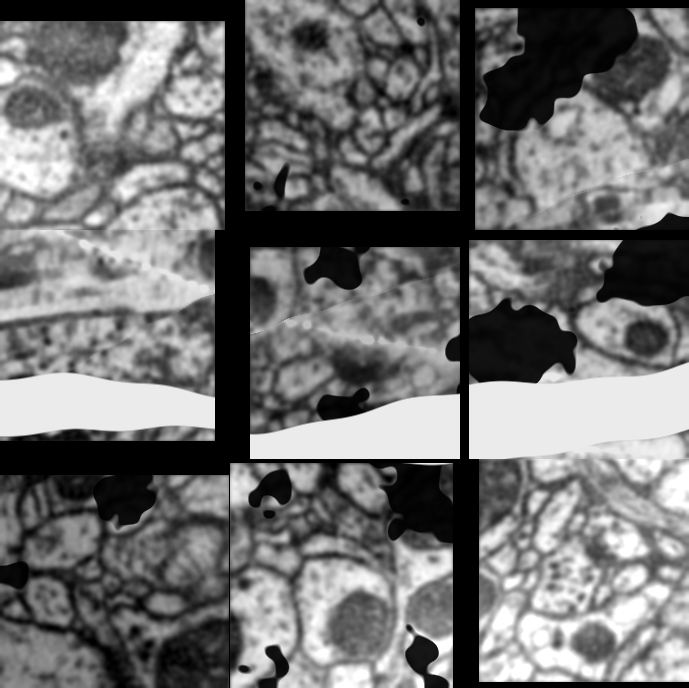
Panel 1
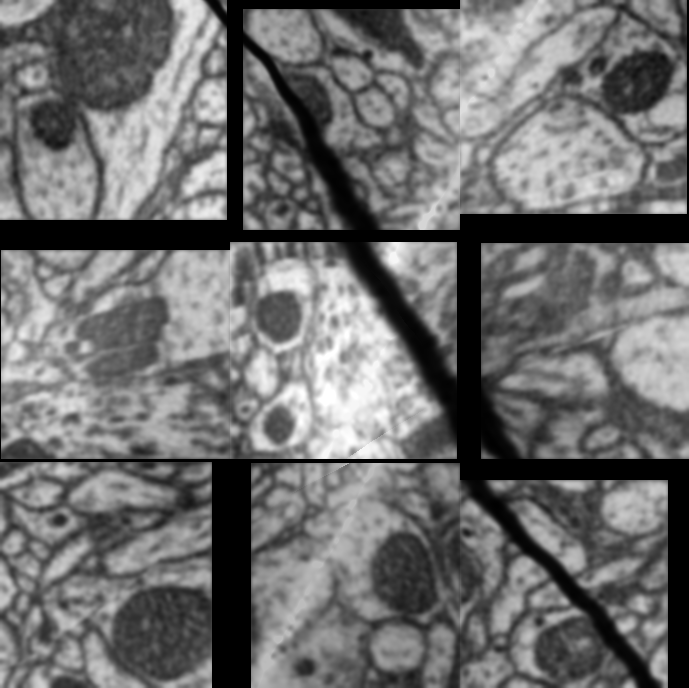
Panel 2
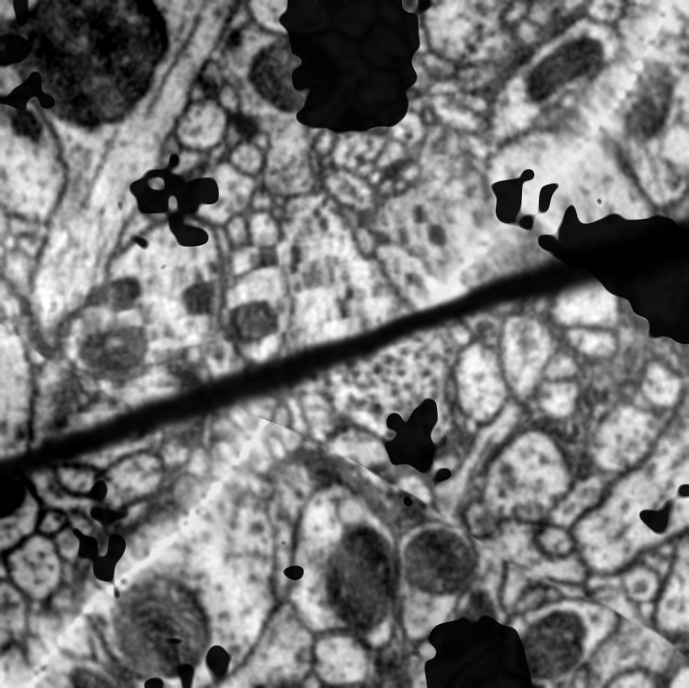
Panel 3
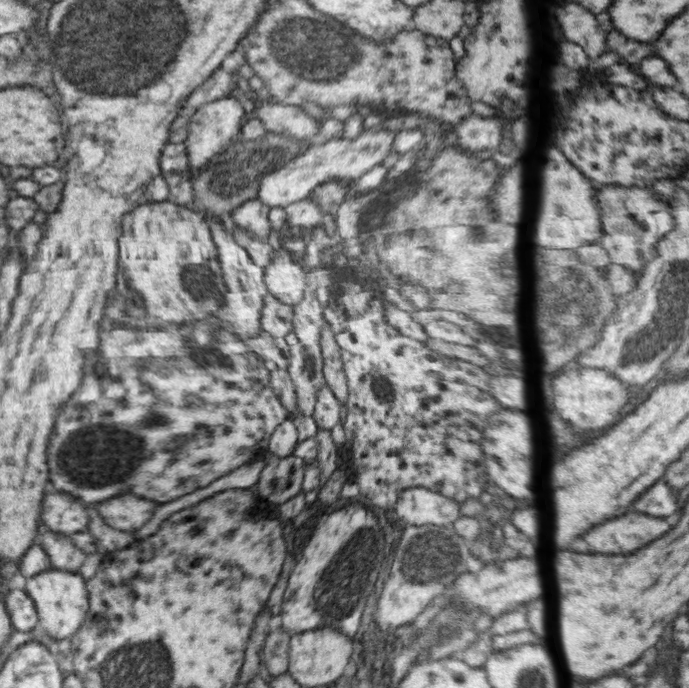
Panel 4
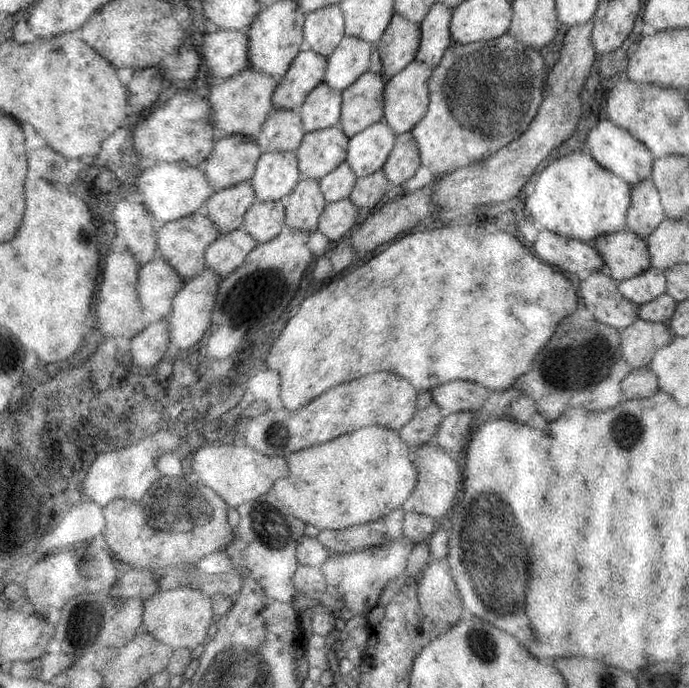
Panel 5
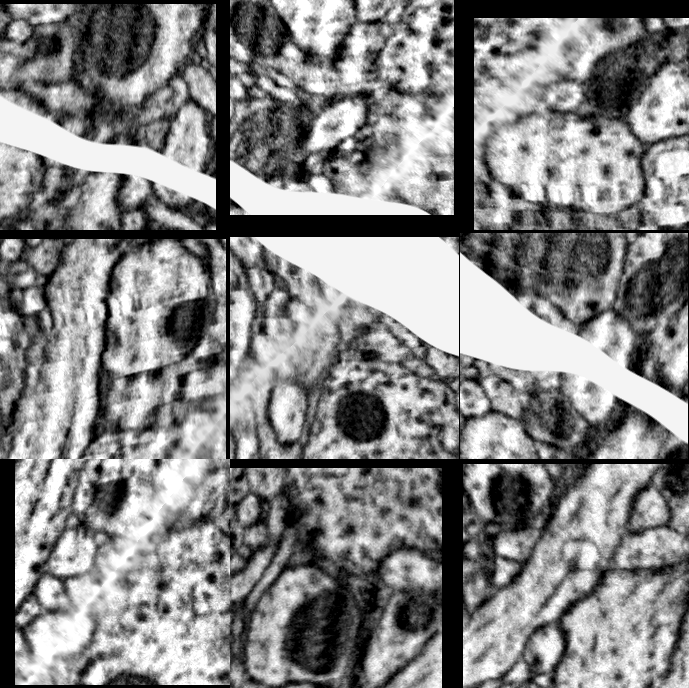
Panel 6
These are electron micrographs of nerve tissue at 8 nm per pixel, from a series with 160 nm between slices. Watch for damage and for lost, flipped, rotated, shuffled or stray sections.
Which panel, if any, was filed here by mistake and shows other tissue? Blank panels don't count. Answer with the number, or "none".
5

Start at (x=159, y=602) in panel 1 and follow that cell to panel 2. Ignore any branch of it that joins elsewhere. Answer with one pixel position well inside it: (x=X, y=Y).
(x=289, y=510)

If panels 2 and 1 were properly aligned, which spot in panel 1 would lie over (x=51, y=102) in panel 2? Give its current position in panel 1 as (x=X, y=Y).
(x=14, y=92)

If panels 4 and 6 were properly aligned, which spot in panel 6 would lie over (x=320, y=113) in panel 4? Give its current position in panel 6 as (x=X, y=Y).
(x=281, y=98)

